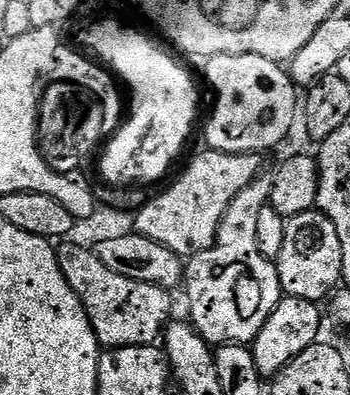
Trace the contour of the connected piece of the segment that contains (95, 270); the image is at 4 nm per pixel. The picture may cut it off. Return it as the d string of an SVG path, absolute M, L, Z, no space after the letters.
M64 243L56 249L58 267L66 275L66 283L78 295L78 299L88 310L92 330L101 346L109 349L121 349L131 345L155 345L169 324L172 313L172 296L169 290L154 283L138 283L126 279L126 275L117 275L110 271L102 259L91 248L84 245Z

